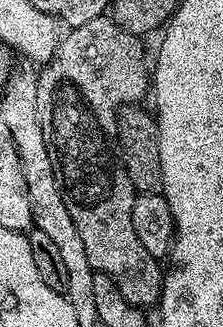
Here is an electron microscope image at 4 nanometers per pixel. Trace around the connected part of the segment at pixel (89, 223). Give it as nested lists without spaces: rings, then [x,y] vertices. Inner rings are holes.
[[[109,16],[70,27],[62,35],[54,56],[38,71],[35,83],[41,136],[45,136],[45,148],[49,152],[54,176],[70,219],[75,222],[81,236],[81,244],[85,246],[85,256],[89,256],[91,269],[109,276],[129,304],[149,308],[158,303],[162,294],[164,271],[160,259],[145,252],[133,227],[132,210],[137,192],[117,151],[121,111],[142,103],[142,98],[149,94],[149,62],[143,59],[143,46],[139,42],[142,41],[136,35],[125,32]]]

